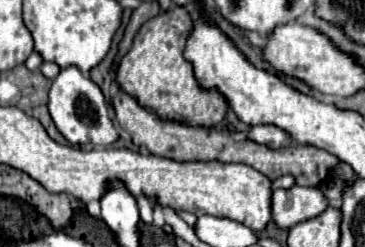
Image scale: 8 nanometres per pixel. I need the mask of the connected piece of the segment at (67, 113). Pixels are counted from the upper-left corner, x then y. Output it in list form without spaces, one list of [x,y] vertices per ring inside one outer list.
[[[76,66],[60,70],[60,74],[54,78],[52,88],[50,88],[48,110],[50,110],[50,116],[56,128],[74,146],[86,146],[88,142],[94,142],[94,144],[108,148],[118,140],[118,130],[112,122],[110,108],[104,100],[100,86],[94,84],[88,76],[84,76]]]

